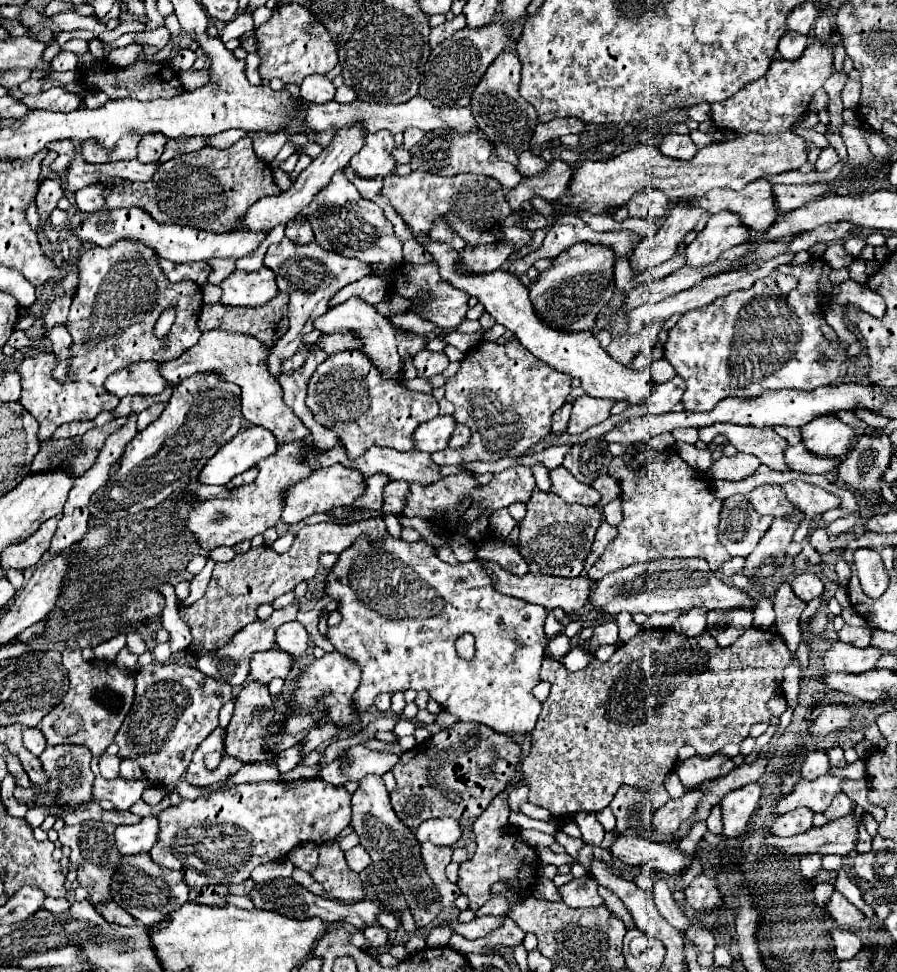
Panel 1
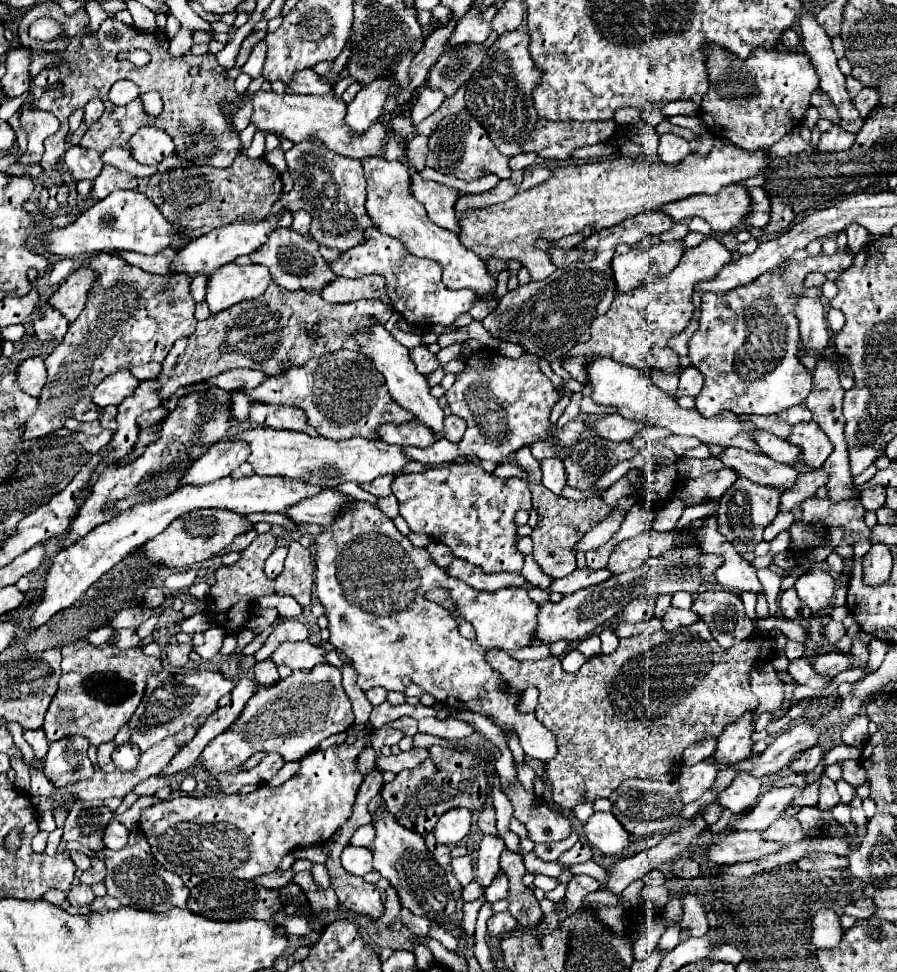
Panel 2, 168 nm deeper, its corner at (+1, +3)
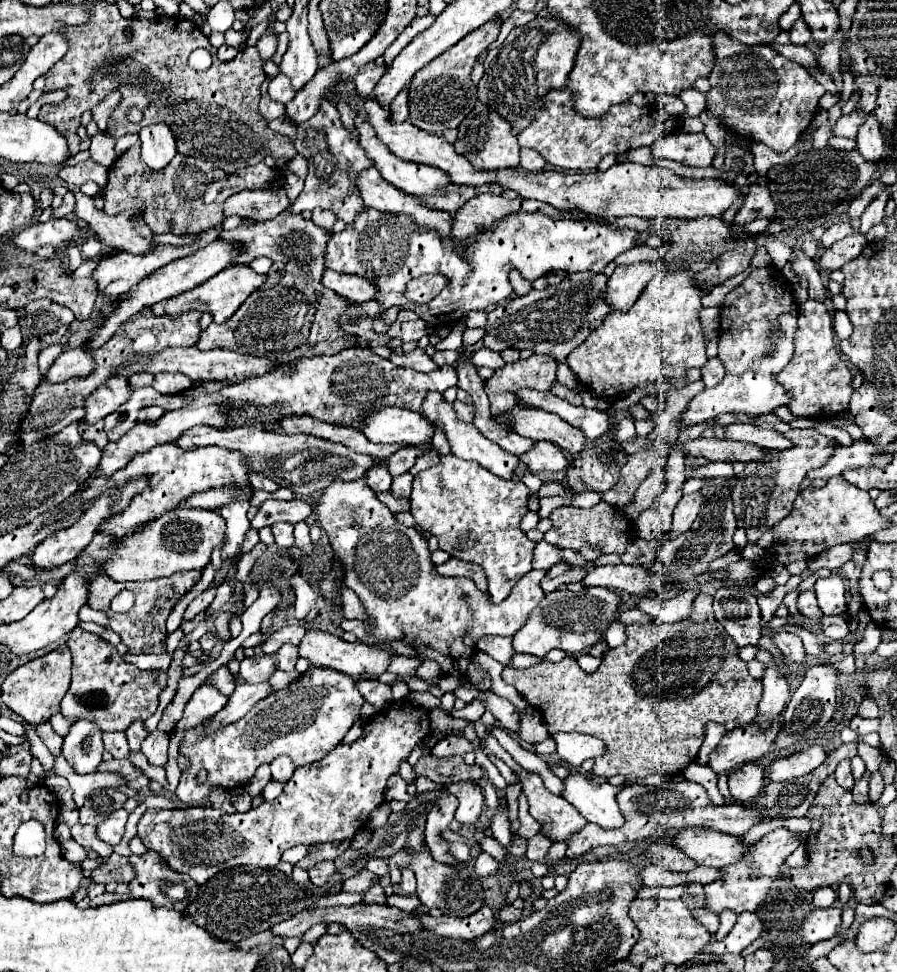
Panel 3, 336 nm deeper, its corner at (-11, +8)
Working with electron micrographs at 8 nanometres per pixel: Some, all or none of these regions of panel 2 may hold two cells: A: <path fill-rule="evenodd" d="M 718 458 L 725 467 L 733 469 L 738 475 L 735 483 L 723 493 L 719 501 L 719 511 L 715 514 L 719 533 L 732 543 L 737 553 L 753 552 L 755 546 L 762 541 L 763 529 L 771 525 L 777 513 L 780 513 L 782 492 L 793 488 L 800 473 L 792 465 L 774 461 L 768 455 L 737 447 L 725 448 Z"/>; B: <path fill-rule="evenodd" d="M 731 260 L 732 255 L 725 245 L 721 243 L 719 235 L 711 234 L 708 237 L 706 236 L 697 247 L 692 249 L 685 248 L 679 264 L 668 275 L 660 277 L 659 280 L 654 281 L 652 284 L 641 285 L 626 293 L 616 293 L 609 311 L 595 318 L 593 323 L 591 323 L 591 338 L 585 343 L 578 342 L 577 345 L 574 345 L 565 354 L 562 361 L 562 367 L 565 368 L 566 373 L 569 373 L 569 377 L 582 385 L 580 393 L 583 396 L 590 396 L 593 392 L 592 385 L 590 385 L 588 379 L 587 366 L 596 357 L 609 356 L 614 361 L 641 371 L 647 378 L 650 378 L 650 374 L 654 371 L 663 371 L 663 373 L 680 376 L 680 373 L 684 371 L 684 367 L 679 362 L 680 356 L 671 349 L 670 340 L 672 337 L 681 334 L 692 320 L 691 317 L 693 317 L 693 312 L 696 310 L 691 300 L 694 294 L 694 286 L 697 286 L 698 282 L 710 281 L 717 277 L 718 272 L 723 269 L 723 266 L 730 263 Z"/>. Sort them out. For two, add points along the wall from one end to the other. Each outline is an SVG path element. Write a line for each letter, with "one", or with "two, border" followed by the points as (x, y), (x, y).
A: two, border (738, 476), (742, 475), (753, 483), (778, 487), (782, 491)
B: one

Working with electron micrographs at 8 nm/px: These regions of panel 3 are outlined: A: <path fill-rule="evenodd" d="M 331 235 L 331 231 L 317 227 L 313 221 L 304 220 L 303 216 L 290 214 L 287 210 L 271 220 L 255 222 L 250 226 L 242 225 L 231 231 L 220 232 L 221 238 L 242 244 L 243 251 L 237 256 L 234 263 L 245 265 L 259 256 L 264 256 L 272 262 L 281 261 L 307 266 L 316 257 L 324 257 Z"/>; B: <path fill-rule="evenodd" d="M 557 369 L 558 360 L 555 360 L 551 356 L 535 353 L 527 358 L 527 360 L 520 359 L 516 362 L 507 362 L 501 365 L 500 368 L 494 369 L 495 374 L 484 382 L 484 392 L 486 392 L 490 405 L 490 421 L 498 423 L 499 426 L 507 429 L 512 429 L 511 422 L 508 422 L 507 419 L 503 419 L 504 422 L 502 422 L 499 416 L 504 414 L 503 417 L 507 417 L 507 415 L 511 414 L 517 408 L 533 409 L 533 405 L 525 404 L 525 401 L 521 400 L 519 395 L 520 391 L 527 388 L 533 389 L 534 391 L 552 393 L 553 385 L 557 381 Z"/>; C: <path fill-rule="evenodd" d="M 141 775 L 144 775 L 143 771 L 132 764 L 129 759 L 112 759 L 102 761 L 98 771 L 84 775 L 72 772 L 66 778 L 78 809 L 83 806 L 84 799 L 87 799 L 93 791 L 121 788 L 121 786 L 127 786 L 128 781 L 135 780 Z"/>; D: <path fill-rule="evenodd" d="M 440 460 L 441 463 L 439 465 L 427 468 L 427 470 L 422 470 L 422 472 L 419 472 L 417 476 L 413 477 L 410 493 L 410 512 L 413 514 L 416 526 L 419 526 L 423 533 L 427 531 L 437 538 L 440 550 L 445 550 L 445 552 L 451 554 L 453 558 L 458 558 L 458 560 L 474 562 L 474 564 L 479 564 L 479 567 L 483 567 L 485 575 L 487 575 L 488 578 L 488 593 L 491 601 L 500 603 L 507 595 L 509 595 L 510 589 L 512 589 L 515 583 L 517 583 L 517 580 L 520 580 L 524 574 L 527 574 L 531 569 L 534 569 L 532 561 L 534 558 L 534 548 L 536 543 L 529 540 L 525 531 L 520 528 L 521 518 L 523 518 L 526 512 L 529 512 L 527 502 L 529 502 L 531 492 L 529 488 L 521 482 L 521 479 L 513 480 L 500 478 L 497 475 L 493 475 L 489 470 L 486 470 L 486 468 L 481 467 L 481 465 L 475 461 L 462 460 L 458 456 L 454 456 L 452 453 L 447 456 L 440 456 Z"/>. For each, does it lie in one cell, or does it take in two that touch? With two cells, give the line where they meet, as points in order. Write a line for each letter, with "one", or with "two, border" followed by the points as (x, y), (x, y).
A: one
B: one
C: two, border (98, 771), (121, 772), (128, 780)
D: one

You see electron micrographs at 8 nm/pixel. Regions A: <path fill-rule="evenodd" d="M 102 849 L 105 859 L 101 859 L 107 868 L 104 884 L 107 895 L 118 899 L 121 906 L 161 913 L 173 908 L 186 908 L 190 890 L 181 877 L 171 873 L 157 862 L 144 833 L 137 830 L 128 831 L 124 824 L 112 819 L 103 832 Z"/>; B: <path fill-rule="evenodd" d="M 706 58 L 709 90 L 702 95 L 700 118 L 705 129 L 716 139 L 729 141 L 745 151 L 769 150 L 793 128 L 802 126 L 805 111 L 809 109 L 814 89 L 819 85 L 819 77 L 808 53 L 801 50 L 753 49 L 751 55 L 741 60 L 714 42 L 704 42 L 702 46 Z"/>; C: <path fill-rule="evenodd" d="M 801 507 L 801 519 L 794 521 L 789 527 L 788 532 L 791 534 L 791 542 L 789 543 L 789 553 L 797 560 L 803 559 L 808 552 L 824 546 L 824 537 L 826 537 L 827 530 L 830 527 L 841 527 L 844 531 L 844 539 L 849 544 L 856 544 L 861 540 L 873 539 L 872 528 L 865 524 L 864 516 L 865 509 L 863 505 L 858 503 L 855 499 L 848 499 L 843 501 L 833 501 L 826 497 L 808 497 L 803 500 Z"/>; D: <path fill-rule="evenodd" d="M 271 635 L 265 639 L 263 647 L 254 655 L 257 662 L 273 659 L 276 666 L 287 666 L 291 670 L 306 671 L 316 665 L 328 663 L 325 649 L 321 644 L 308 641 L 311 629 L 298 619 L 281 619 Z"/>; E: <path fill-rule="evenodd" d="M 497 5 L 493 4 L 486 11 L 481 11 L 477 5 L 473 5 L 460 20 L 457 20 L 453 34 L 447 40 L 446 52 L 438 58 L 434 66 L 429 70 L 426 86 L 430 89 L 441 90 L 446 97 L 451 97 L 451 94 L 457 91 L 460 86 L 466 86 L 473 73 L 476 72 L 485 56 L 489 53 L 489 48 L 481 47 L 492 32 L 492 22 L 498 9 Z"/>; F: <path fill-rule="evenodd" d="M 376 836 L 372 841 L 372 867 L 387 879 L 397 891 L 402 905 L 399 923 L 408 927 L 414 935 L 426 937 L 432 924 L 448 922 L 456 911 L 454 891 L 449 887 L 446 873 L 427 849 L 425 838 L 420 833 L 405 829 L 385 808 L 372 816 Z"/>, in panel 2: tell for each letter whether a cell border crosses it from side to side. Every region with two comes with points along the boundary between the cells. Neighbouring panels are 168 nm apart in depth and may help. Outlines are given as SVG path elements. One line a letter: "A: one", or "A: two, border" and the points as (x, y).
A: two, border (130, 832), (124, 845), (120, 848), (104, 848)
B: one
C: one
D: two, border (306, 640), (286, 641), (270, 657)
E: two, border (480, 44), (475, 42), (465, 43), (459, 47), (449, 47), (447, 49)
F: two, border (402, 908), (404, 907), (413, 914), (425, 917), (432, 923)

